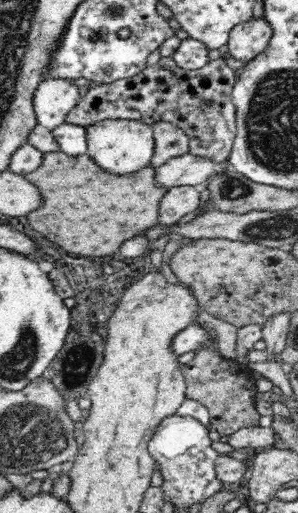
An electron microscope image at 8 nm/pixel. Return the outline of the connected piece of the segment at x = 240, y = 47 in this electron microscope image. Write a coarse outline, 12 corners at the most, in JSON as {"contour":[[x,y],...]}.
{"contour":[[263,19],[237,24],[227,53],[243,64],[261,55],[271,38]]}

